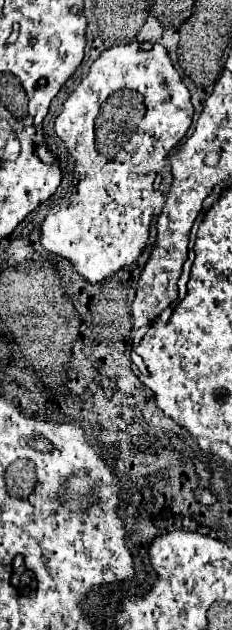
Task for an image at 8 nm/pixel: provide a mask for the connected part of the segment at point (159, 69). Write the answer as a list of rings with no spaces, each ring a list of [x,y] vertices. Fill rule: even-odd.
[[[131,42],[105,50],[91,64],[89,74],[67,98],[61,114],[55,120],[57,136],[65,142],[75,158],[75,172],[68,195],[50,210],[41,226],[41,244],[47,250],[71,260],[75,270],[90,284],[97,284],[123,266],[133,264],[149,240],[151,216],[161,204],[161,192],[155,184],[155,178],[160,174],[165,184],[170,186],[172,178],[166,169],[165,160],[171,150],[183,140],[185,132],[191,126],[191,120],[191,94],[161,44],[155,44],[151,50],[141,50],[135,42]],[[101,108],[107,120],[103,122],[103,134],[95,134],[95,124]]]

